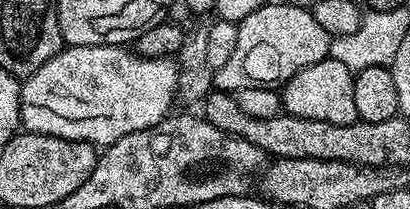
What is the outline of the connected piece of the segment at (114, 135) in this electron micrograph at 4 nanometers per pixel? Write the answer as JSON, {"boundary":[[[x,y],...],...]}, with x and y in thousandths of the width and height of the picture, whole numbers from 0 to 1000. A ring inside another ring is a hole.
{"boundary":[[[163,215],[146,234],[139,263],[129,263],[129,282],[120,282],[100,321],[90,321],[90,340],[80,340],[54,392],[46,435],[49,603],[71,636],[129,646],[132,656],[168,665],[171,675],[212,675],[220,694],[234,703],[259,703],[273,694],[278,675],[295,665],[305,646],[324,646],[324,627],[354,627],[363,608],[393,589],[420,536],[417,498],[422,498],[424,483],[432,483],[439,402],[439,321],[415,268],[354,273],[329,244],[317,254],[315,239],[317,230],[295,215]]]}

